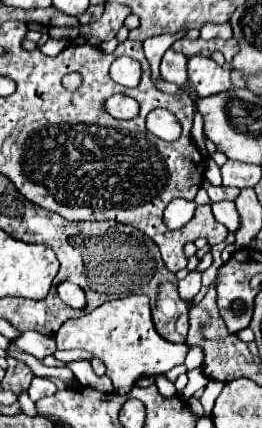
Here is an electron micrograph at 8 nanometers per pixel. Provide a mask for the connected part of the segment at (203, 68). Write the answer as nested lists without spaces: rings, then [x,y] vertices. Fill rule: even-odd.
[[[191,57],[187,63],[187,75],[199,97],[223,93],[233,87],[229,79],[229,69],[219,67],[213,59],[207,57]]]

